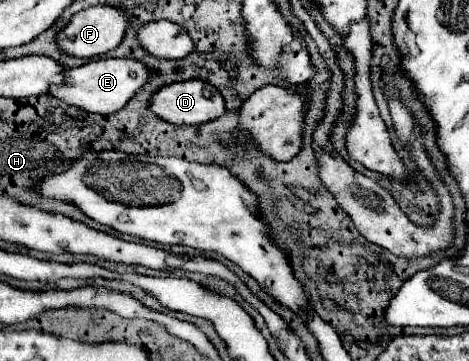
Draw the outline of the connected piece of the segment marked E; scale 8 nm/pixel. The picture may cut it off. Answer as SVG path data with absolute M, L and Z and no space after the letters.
M102 58L92 60L80 68L66 70L62 84L50 84L48 94L56 100L66 102L68 106L76 106L90 114L112 114L126 106L126 102L136 94L136 90L146 84L150 72L144 64L130 58Z

